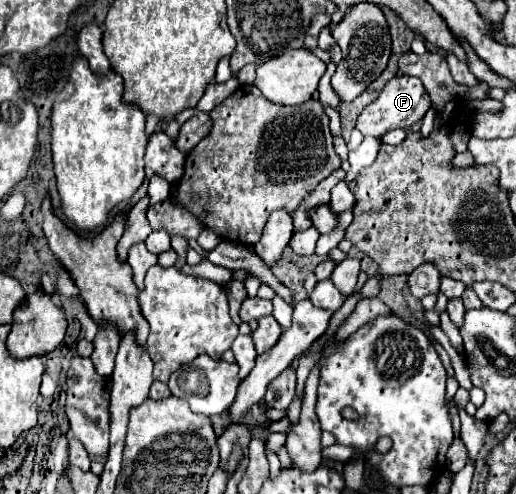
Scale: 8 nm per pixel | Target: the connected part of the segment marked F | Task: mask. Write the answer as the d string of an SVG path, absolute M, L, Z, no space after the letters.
M398 74L392 80L386 82L386 86L382 88L380 96L370 102L362 114L358 116L358 124L356 128L364 134L364 136L374 136L374 138L382 138L386 132L394 130L394 128L410 128L412 124L420 122L424 118L424 114L430 108L430 96L428 92L424 92L424 86L420 84L418 78L414 76L404 76Z

